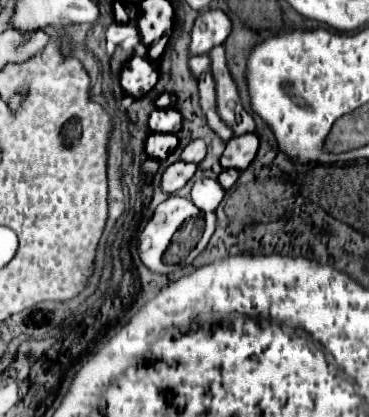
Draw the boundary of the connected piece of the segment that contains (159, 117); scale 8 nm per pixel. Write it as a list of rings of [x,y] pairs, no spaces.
[[[175,108],[167,110],[155,110],[149,116],[149,128],[153,132],[163,132],[163,134],[177,134],[181,128],[181,114]]]

